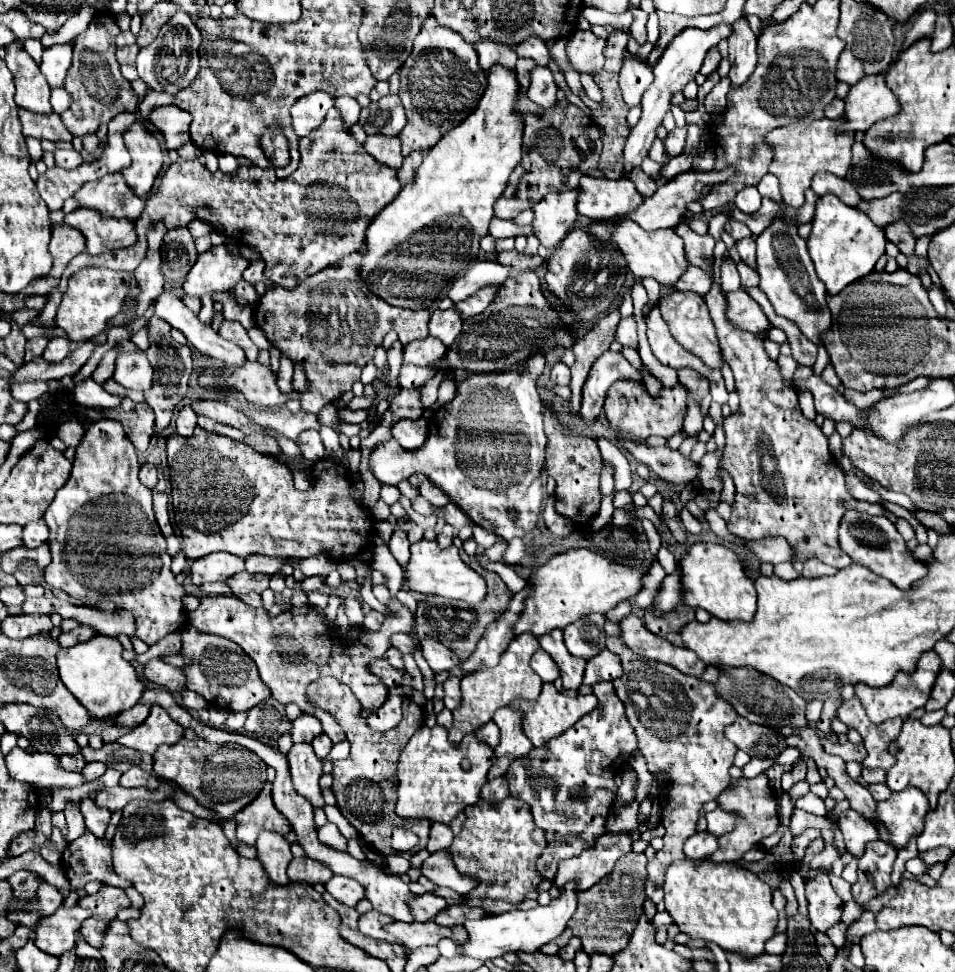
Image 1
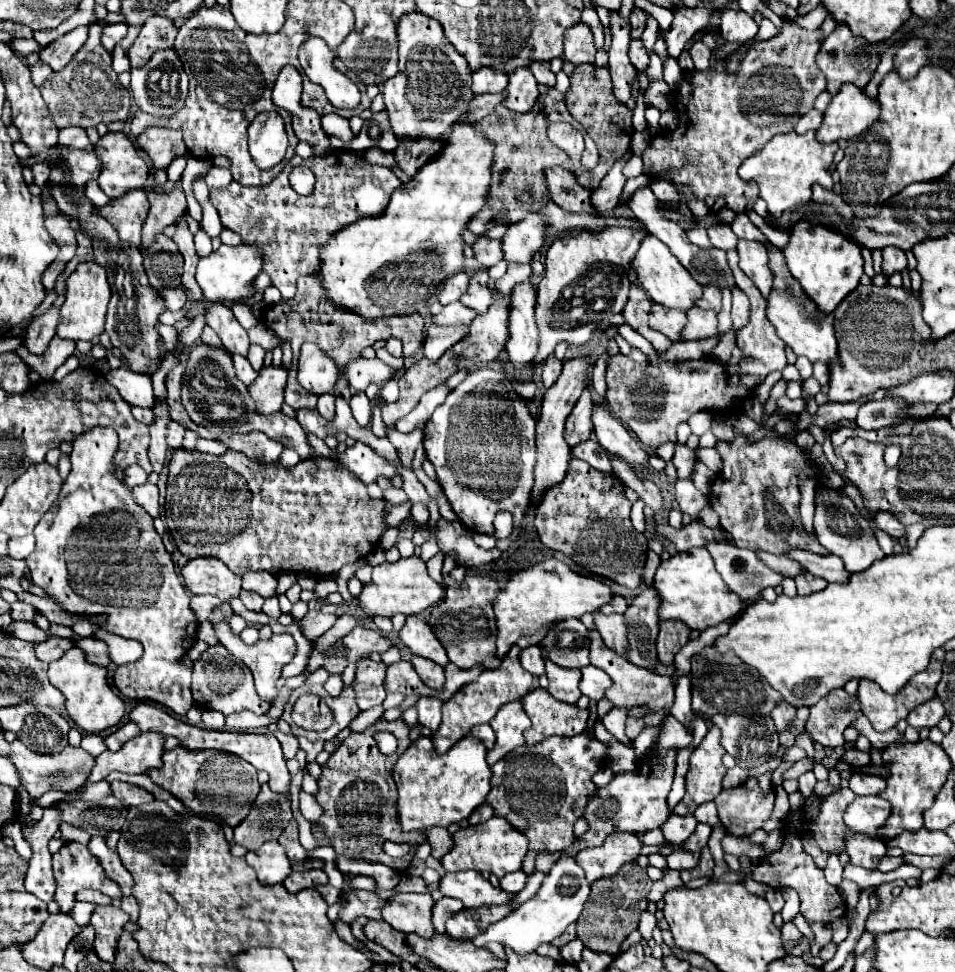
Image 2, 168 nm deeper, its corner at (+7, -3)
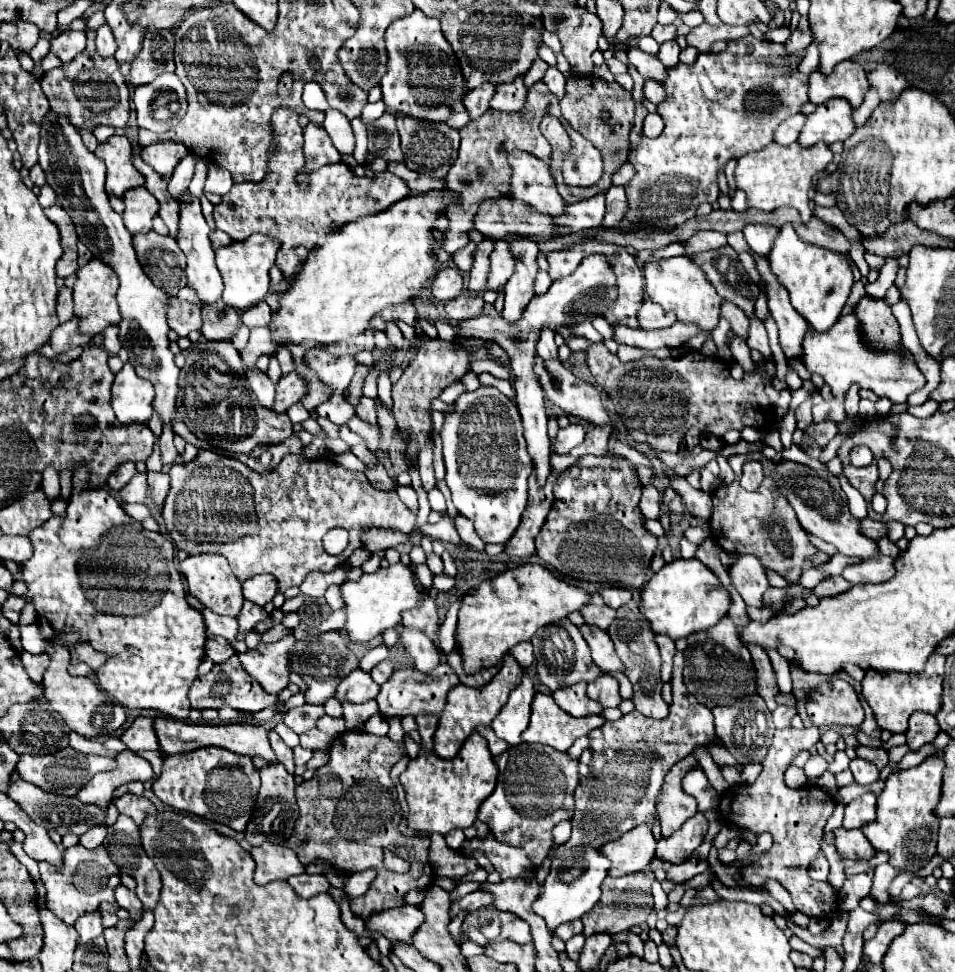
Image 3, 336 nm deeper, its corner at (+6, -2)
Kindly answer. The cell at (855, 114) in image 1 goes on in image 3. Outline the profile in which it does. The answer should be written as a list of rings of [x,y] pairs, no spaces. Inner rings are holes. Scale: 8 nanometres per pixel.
[[[843,98],[827,100],[825,104],[817,106],[813,114],[807,118],[807,126],[803,126],[797,142],[803,148],[811,148],[817,142],[837,142],[847,140],[855,132],[853,124],[853,110]]]

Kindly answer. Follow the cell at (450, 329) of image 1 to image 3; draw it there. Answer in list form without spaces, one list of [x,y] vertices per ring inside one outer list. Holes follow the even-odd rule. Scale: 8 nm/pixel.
[[[459,294],[459,298],[453,298],[451,302],[445,304],[445,312],[449,318],[457,318],[457,320],[469,320],[469,318],[477,318],[483,312],[483,296],[475,294],[475,296],[467,296],[467,294]]]

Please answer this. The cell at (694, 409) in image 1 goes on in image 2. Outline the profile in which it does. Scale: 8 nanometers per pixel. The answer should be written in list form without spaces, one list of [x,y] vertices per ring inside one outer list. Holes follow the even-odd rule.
[[[676,443],[676,451],[674,451],[674,457],[672,457],[672,463],[676,465],[680,479],[682,477],[690,477],[692,467],[694,467],[694,459],[696,459],[694,451],[686,443]]]

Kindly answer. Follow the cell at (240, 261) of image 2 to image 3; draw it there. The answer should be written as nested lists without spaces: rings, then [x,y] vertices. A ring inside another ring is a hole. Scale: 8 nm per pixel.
[[[253,234],[245,242],[233,242],[231,246],[215,250],[215,262],[225,284],[223,302],[227,306],[247,310],[249,306],[255,306],[261,300],[265,300],[265,294],[269,290],[269,268],[275,264],[277,250],[279,240],[265,234]]]

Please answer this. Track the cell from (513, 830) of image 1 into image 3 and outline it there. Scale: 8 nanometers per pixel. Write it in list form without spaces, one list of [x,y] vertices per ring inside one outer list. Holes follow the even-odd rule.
[[[489,836],[487,840],[465,842],[463,844],[463,854],[469,856],[471,850],[475,850],[475,848],[481,848],[485,852],[485,856],[491,860],[493,868],[499,872],[501,880],[521,877],[528,880],[533,875],[529,858],[521,848],[513,848],[513,846],[497,842],[493,836]]]

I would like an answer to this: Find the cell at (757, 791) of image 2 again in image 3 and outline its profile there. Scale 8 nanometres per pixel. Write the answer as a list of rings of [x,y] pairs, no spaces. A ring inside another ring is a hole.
[[[785,728],[775,730],[773,744],[763,758],[763,772],[751,786],[733,786],[721,796],[721,816],[727,816],[729,824],[738,829],[746,829],[760,835],[769,832],[773,838],[773,846],[763,854],[763,858],[755,860],[753,864],[743,868],[743,880],[751,886],[761,886],[767,878],[775,878],[781,886],[791,894],[793,904],[799,912],[807,916],[819,914],[833,914],[837,910],[837,896],[830,884],[813,880],[808,869],[811,860],[819,854],[819,840],[827,818],[835,810],[835,802],[829,798],[827,792],[821,792],[817,786],[805,786],[793,790],[785,784],[785,770],[791,766],[793,758],[807,748],[813,748],[819,740],[819,728]],[[791,858],[791,860],[789,860]]]

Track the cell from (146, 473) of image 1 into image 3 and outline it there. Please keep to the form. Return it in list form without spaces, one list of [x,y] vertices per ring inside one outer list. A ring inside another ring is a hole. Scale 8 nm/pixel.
[[[125,462],[123,466],[119,466],[119,470],[115,470],[115,474],[111,474],[111,478],[107,478],[107,486],[111,490],[121,490],[135,474],[135,464],[133,462]]]

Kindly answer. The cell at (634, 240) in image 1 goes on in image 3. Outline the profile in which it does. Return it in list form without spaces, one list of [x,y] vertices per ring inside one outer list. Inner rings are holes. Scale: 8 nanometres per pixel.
[[[677,256],[677,258],[661,260],[657,264],[651,262],[651,264],[645,264],[643,274],[645,274],[647,296],[655,304],[663,306],[667,312],[675,312],[675,318],[679,322],[691,322],[699,326],[699,330],[703,332],[711,332],[717,328],[721,318],[723,298],[707,282],[703,270],[699,270],[699,266],[695,266],[691,260],[687,260],[685,256]]]

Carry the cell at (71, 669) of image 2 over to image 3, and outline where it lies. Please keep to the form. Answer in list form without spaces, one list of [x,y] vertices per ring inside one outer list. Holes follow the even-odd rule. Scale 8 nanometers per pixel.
[[[47,642],[47,650],[49,654],[49,668],[43,674],[43,696],[47,698],[47,702],[51,704],[51,708],[55,712],[59,712],[63,716],[63,720],[67,722],[67,726],[85,736],[85,738],[99,738],[99,736],[107,736],[113,734],[117,728],[123,726],[125,722],[125,710],[119,704],[111,704],[107,702],[107,694],[103,690],[97,688],[97,684],[93,684],[89,678],[77,678],[71,676],[67,672],[67,662],[69,662],[69,650],[63,646],[57,646],[55,642]]]

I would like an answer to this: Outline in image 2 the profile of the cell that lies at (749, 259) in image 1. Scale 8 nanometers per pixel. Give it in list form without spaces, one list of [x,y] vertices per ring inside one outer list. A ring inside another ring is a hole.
[[[748,239],[738,241],[738,265],[740,269],[754,281],[754,285],[760,289],[764,297],[768,297],[772,289],[772,271],[768,269],[768,255],[766,247],[762,243],[750,243]]]

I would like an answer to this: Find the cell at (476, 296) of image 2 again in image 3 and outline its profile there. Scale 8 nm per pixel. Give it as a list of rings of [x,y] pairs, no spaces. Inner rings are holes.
[[[485,238],[483,242],[477,244],[477,250],[473,252],[473,268],[469,276],[469,294],[479,294],[483,286],[487,284],[487,274],[489,274],[489,256],[495,246],[493,238]]]

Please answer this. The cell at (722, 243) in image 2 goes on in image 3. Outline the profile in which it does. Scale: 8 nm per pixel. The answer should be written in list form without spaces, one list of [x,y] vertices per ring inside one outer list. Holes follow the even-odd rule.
[[[695,232],[689,240],[683,242],[685,246],[685,254],[687,258],[693,258],[699,252],[707,252],[707,250],[717,250],[721,246],[727,244],[727,236],[721,232]]]

